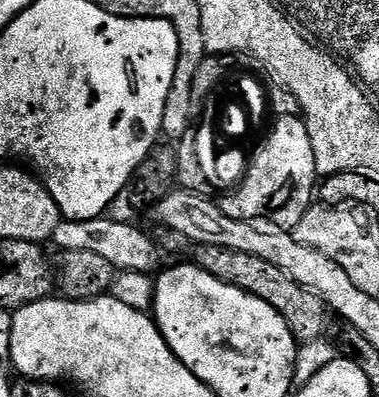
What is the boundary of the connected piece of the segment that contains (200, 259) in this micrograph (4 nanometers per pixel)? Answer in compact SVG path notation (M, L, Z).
M200 245L195 250L196 266L210 273L210 277L234 285L278 309L278 313L286 321L286 325L290 325L293 335L301 344L325 338L324 330L327 329L330 318L327 306L310 289L298 285L298 281L282 273L282 269L270 265L270 261L262 261L262 257L254 257L254 253L238 253L238 249L226 249L222 245Z

